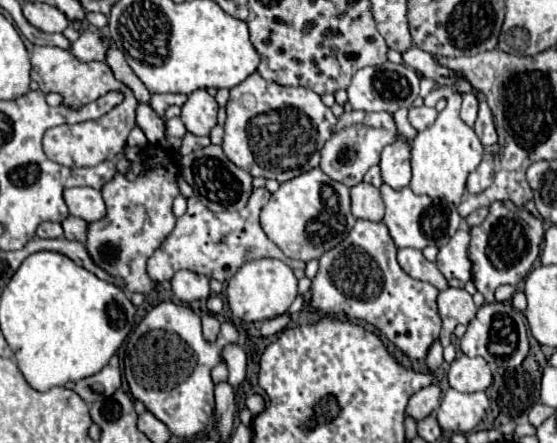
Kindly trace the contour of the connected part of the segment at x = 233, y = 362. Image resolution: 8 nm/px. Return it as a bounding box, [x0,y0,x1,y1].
[221,343,247,387]

